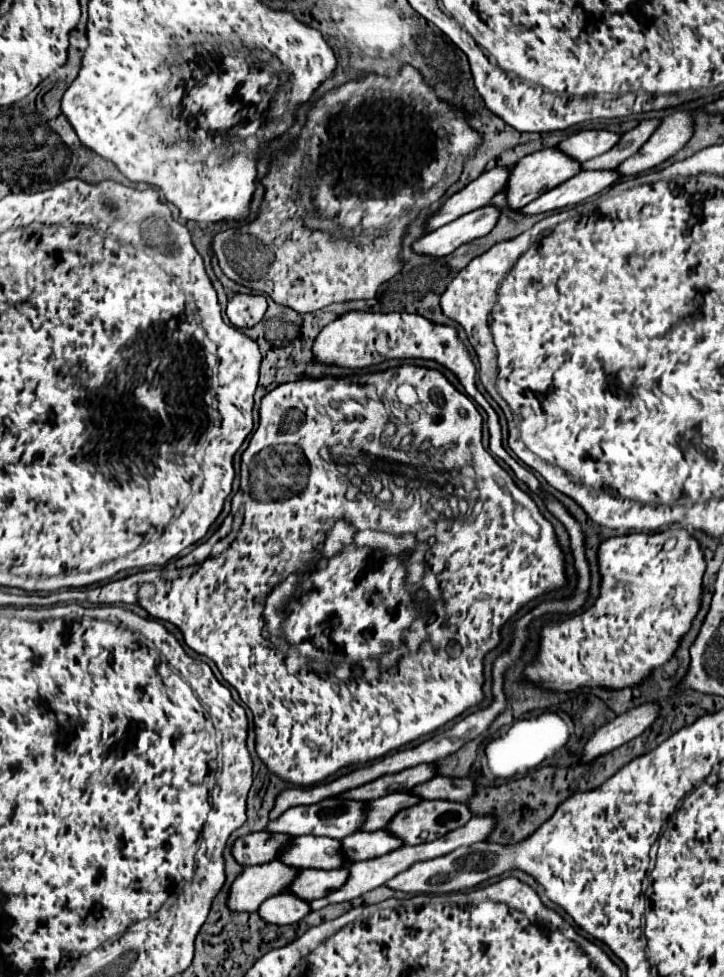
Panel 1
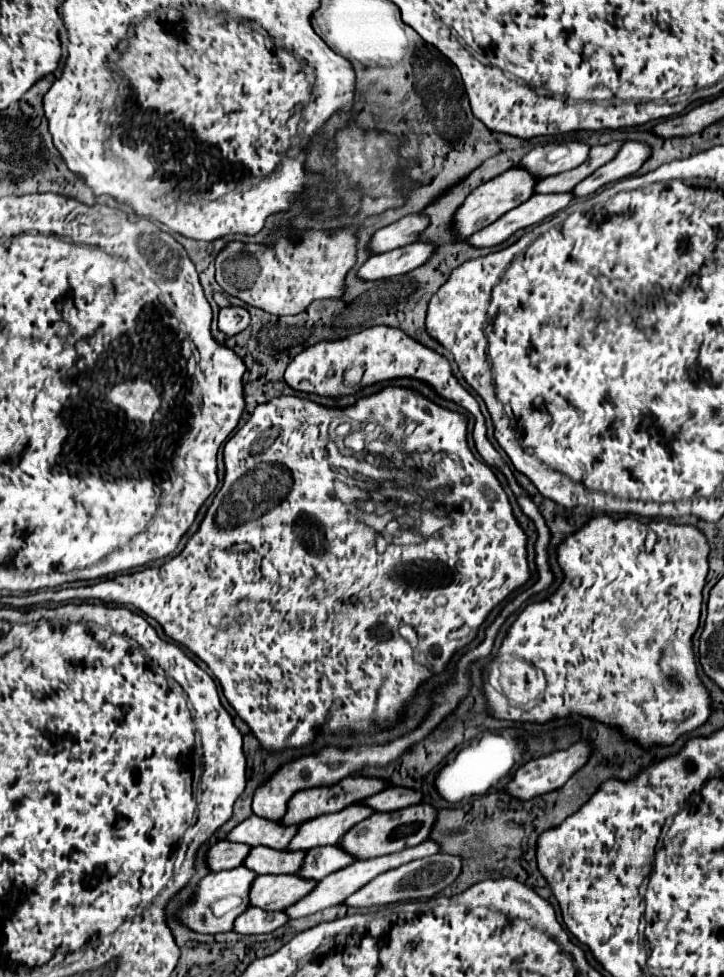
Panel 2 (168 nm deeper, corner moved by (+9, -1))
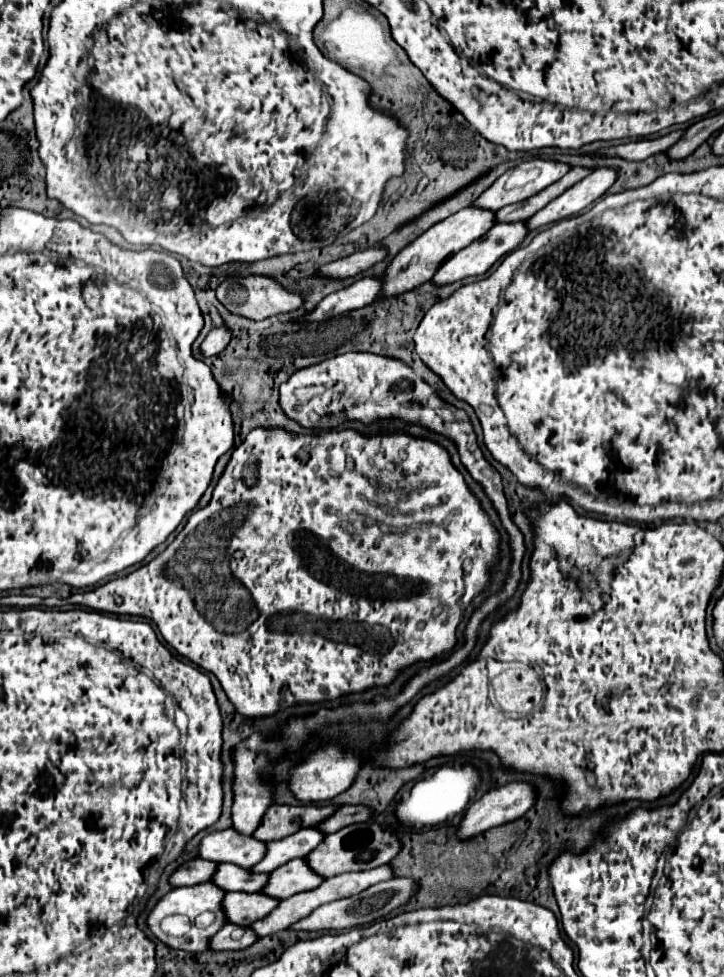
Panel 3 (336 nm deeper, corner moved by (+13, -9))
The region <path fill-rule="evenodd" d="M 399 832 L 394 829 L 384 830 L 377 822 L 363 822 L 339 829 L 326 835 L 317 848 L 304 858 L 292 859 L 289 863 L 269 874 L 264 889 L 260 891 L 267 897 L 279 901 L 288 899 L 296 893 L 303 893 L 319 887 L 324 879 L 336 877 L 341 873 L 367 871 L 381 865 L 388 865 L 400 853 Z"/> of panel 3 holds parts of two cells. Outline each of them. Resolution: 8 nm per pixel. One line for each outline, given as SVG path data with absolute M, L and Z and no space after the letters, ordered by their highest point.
M363 822L339 829L326 835L317 848L304 857L310 869L329 879L347 872L367 871L381 865L388 865L400 853L399 832L394 829L384 830L377 822Z
M304 858L292 859L269 874L269 879L260 893L283 901L296 893L315 889L321 882L323 878L308 867Z

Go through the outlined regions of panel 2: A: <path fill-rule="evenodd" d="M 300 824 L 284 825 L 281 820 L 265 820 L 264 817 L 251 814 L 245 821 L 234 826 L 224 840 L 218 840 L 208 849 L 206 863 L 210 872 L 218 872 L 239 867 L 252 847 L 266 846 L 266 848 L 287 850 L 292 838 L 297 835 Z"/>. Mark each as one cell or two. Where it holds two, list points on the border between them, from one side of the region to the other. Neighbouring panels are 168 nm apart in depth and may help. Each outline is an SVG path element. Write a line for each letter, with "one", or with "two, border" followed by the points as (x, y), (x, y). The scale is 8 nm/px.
A: two, border (226, 838), (237, 843), (245, 843), (251, 848)

